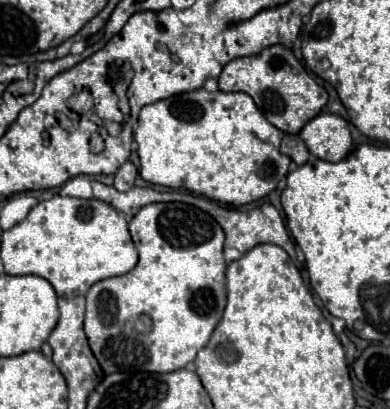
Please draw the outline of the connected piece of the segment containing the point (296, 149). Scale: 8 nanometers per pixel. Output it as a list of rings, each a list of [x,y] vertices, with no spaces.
[[[286,134],[284,138],[282,138],[282,146],[280,146],[280,152],[282,154],[286,154],[286,156],[290,156],[298,166],[300,164],[304,164],[306,160],[308,160],[308,148],[306,148],[306,144],[296,136],[296,134]]]

